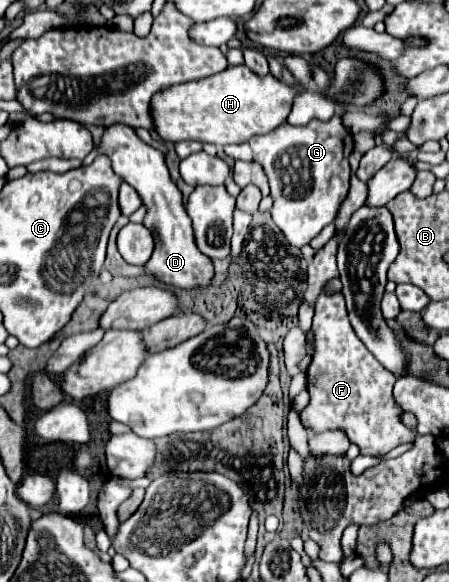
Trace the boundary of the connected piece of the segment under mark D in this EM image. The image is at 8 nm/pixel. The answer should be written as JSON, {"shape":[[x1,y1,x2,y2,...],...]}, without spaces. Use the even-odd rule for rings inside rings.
{"shape":[[126,124,108,126,102,136,100,146,94,148,84,158,82,165,90,165,97,153,106,154,110,158,112,170,138,192,138,196,142,198,142,206,146,208,146,216,144,216,142,224,152,234,156,234,156,238,154,238,156,246,154,246,152,258,144,266,144,272,164,284,180,288,180,290,194,290,194,288,210,286,210,282,214,278,214,264,210,258,206,258,196,248,190,218,182,204,182,192,178,190,178,186,172,182,172,178,168,174,164,154,160,150,152,148,150,144,142,142,136,136,136,132]]}

